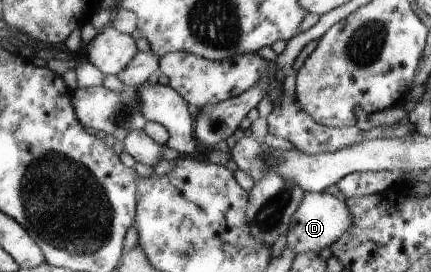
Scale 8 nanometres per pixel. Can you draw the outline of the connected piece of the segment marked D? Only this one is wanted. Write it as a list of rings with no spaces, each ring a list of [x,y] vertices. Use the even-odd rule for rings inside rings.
[[[333,191],[306,192],[300,207],[293,214],[291,228],[287,233],[288,247],[296,256],[308,251],[320,252],[330,247],[346,229],[352,225],[352,215],[346,207],[345,200],[337,199]]]

